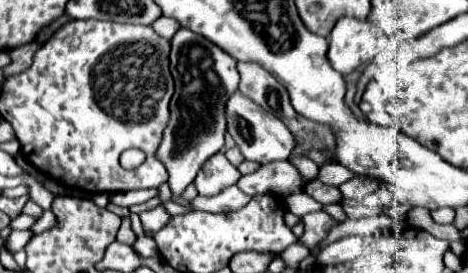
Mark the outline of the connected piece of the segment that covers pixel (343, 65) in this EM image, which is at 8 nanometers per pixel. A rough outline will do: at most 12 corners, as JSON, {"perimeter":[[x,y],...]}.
{"perimeter":[[343,17],[329,43],[331,67],[355,71],[385,49],[369,19]]}

